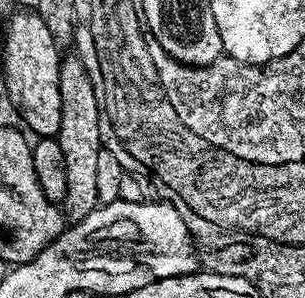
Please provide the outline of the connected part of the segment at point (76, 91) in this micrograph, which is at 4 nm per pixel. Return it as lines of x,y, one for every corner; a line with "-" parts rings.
63,54
60,59
60,129
56,136
61,151
64,153
64,170
68,176
68,187
61,201
64,215
67,220
77,221
88,217
100,206
96,191
96,166
100,151
102,150
102,138
100,137
100,111
96,105
96,89
92,89
92,79
88,77
88,69
78,60
77,54

